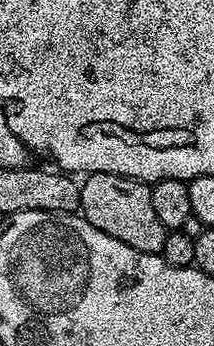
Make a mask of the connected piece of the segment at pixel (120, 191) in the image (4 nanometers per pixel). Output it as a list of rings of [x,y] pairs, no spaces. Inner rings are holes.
[[[90,172],[80,181],[80,189],[80,215],[91,222],[95,230],[103,230],[103,234],[111,234],[111,238],[119,238],[119,242],[127,242],[127,246],[140,252],[160,254],[167,230],[163,222],[155,218],[150,185],[143,180],[132,180],[119,174]]]

